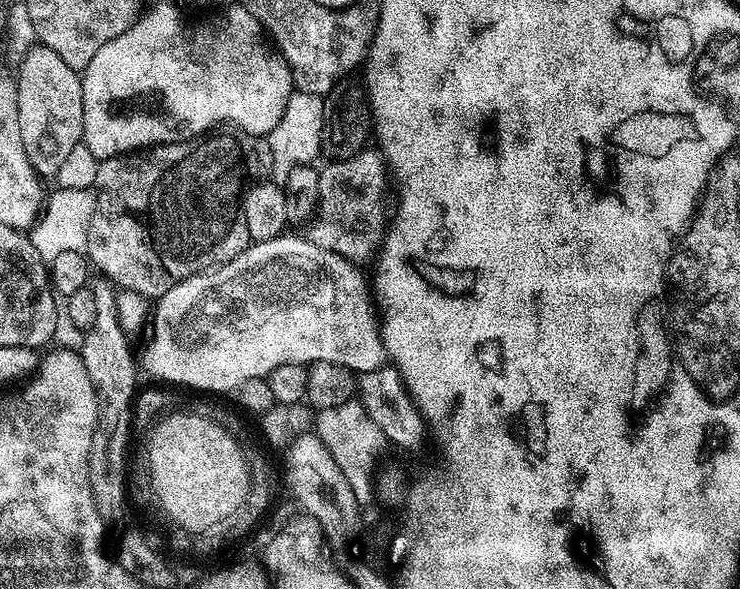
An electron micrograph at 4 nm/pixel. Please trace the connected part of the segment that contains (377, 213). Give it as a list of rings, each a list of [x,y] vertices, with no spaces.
[[[365,150],[357,156],[351,156],[348,160],[328,162],[325,165],[320,168],[320,203],[316,206],[314,219],[310,224],[312,229],[306,232],[307,239],[322,250],[330,250],[352,261],[353,265],[363,265],[363,260],[373,259],[386,231],[386,216],[384,220],[385,162],[379,151]]]

